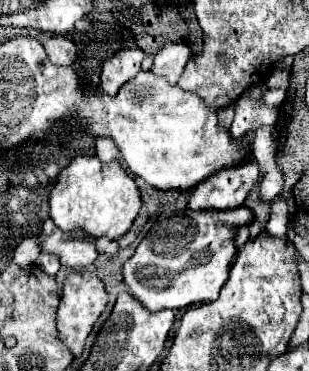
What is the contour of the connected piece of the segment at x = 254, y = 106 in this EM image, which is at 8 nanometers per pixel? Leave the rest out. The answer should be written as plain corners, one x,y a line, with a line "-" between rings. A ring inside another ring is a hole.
240,97
236,101
236,117
234,123
230,125
230,135
234,139
238,139
240,135
244,135
246,131
254,129
254,125
274,125
278,121
278,109
266,109
260,99
248,99
248,97

